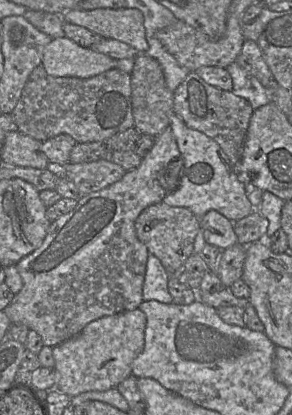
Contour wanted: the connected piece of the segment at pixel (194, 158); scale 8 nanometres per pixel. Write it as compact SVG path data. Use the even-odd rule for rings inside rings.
M175 113L171 116L170 128L183 158L183 167L178 188L165 196L162 202L171 207L187 208L198 219L210 210L219 212L231 222L250 215L252 206L247 199L245 186L238 181L221 147L202 132L187 127Z

